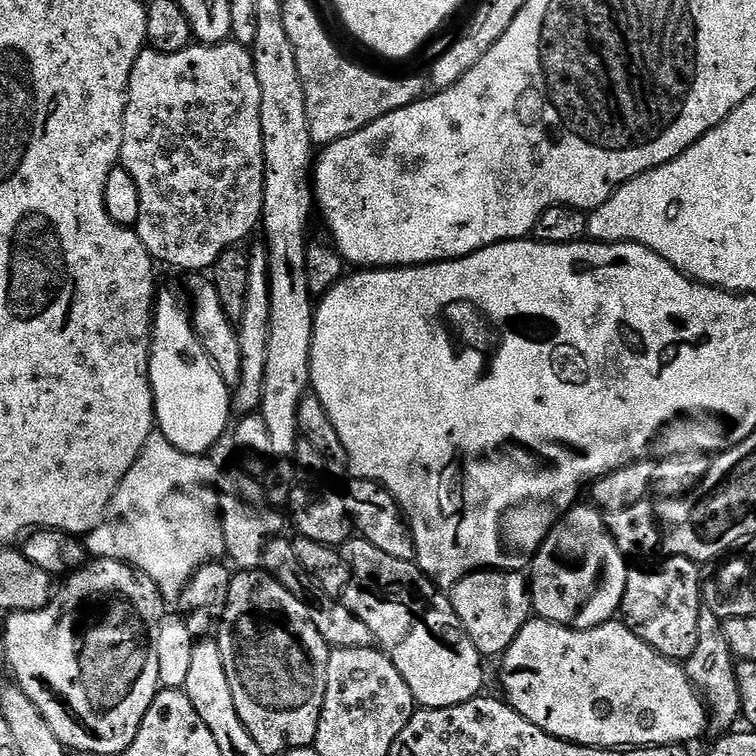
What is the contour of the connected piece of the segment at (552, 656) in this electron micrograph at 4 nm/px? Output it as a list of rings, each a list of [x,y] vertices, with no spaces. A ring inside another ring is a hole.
[[[529,618],[524,623],[522,630],[510,642],[510,646],[502,653],[500,664],[500,684],[504,687],[503,699],[511,708],[518,710],[526,722],[534,722],[538,730],[546,730],[559,740],[565,740],[571,744],[581,744],[587,748],[618,748],[627,750],[629,748],[653,748],[654,746],[666,746],[667,744],[691,745],[691,740],[696,740],[700,735],[705,735],[708,727],[708,710],[704,706],[704,701],[700,698],[690,678],[686,675],[683,667],[677,661],[666,658],[662,654],[655,652],[638,634],[634,634],[619,619],[613,618],[606,624],[599,624],[593,628],[567,628],[565,624],[555,624],[549,620],[539,618]]]

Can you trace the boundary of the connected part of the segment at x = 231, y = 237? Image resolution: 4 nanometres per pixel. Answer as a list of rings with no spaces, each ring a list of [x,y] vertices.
[[[225,42],[223,44],[201,44],[193,43],[192,47],[182,50],[178,54],[162,54],[161,52],[153,52],[145,50],[141,52],[140,57],[134,62],[134,70],[130,74],[130,82],[128,83],[128,105],[124,111],[124,133],[122,134],[122,150],[120,151],[120,164],[130,174],[130,178],[134,178],[134,183],[138,185],[138,222],[136,223],[135,232],[142,242],[142,246],[146,246],[146,250],[151,254],[153,261],[157,265],[169,264],[172,268],[177,268],[180,272],[204,272],[207,273],[211,269],[212,264],[226,251],[233,246],[243,245],[243,240],[251,234],[252,231],[259,229],[262,224],[264,214],[264,151],[262,150],[262,89],[258,87],[258,74],[254,74],[254,62],[252,61],[252,53],[245,45],[235,42]]]

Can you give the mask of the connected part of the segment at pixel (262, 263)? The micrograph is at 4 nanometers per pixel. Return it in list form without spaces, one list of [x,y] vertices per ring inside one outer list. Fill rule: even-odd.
[[[259,242],[248,252],[250,278],[246,286],[246,306],[238,321],[236,334],[241,347],[241,377],[231,393],[232,406],[237,413],[252,414],[262,402],[262,378],[266,378],[266,342],[270,342],[270,278],[268,277],[268,246]]]

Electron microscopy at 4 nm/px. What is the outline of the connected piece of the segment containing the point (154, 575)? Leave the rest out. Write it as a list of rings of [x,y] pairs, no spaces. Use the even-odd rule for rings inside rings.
[[[153,431],[142,454],[130,466],[126,478],[118,486],[110,502],[104,521],[86,537],[86,552],[89,557],[102,560],[117,560],[129,564],[146,574],[160,587],[160,597],[165,605],[176,606],[180,595],[203,564],[216,562],[225,555],[224,535],[220,521],[220,494],[216,464],[207,455],[195,456],[178,450],[159,431]]]

